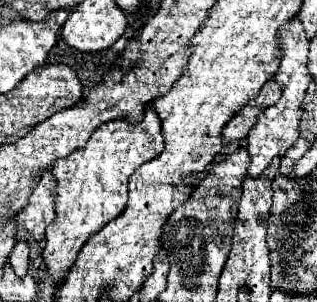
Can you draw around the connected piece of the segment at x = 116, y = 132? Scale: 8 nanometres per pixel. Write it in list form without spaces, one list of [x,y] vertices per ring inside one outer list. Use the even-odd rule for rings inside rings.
[[[147,107],[141,123],[137,123],[137,125],[131,125],[127,121],[103,123],[103,125],[99,125],[99,129],[93,131],[93,135],[89,137],[89,141],[83,149],[77,149],[69,157],[55,161],[55,165],[51,167],[51,173],[57,181],[57,187],[55,187],[55,211],[57,211],[57,215],[55,215],[55,221],[45,231],[47,245],[43,249],[43,263],[45,263],[47,273],[51,275],[51,279],[57,285],[61,285],[63,279],[67,277],[67,273],[69,273],[71,265],[75,263],[77,253],[85,245],[85,241],[93,233],[103,229],[111,219],[115,219],[117,215],[123,213],[123,209],[127,205],[127,179],[135,173],[135,169],[139,165],[155,159],[159,153],[163,153],[163,137],[161,137],[159,117],[151,107]]]

